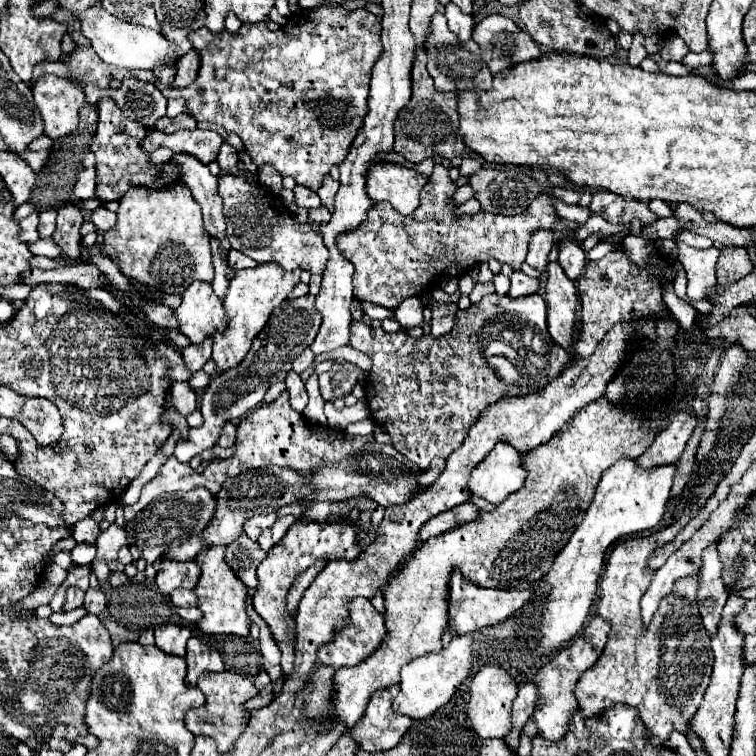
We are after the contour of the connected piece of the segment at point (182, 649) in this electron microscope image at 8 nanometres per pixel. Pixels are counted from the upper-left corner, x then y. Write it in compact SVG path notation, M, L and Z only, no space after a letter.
M168 624L168 626L162 626L160 630L154 630L154 636L156 636L156 646L166 654L186 656L186 642L192 634L188 628Z

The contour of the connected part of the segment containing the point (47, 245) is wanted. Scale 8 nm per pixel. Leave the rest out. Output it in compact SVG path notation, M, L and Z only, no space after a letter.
M42 238L38 242L32 242L30 250L36 256L48 256L48 258L58 258L58 254L62 254L62 250L58 250L58 246L54 246L52 238Z

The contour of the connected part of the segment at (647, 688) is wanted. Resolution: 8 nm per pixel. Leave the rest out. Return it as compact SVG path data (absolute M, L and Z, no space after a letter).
M650 534L628 538L610 552L600 584L598 614L610 620L612 628L604 652L598 662L582 674L574 696L586 718L604 712L616 702L634 706L650 732L650 740L660 746L668 740L672 730L684 732L686 724L696 714L702 702L702 684L710 682L712 650L696 600L700 574L694 574L694 578L678 578L674 594L662 598L650 626L644 626L640 596L648 590L656 572L648 566L652 548L656 546Z

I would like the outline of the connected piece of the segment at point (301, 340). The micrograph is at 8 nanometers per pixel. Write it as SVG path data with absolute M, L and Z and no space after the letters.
M306 294L296 300L286 300L282 302L282 306L274 308L274 314L270 316L270 322L266 322L266 326L262 328L262 334L254 338L250 354L234 370L226 370L226 374L218 374L216 378L212 378L200 402L204 424L200 428L192 428L186 442L178 442L174 456L180 462L190 462L194 456L212 448L220 436L224 422L240 420L262 402L266 390L272 384L284 382L286 374L292 370L292 360L310 346L310 342L316 338L318 328L320 314L316 312L312 294Z

